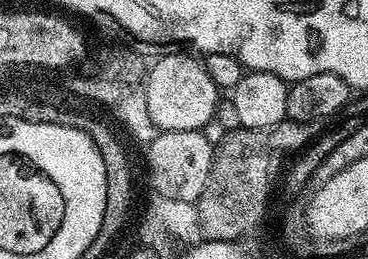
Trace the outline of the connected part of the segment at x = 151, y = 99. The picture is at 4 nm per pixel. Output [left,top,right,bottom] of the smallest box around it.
[144,52,220,131]

